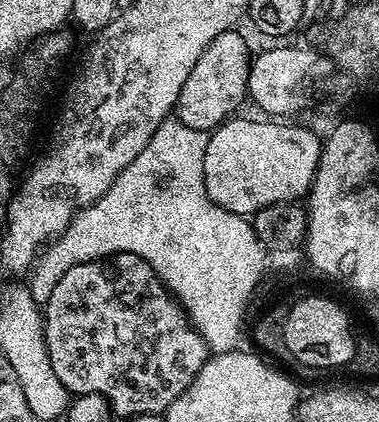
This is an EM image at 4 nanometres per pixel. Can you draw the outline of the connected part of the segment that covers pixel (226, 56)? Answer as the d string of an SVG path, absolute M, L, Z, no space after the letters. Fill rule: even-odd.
M232 28L223 35L215 35L211 43L199 55L195 67L191 67L191 75L187 75L187 83L183 83L183 91L179 91L179 99L175 106L176 120L183 122L195 131L209 133L222 125L230 115L238 112L237 104L246 100L249 91L249 66L251 52L249 45Z

